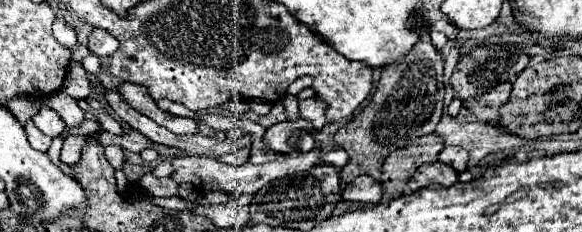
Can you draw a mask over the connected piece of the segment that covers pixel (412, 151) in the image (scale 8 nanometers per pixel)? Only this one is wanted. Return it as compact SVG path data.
M427 134L427 138L423 136L417 142L405 146L405 148L399 148L393 154L389 154L385 164L383 164L381 177L383 192L391 194L391 196L401 194L403 186L411 180L415 170L423 162L435 162L439 152L443 150L443 146L445 146L443 136Z

